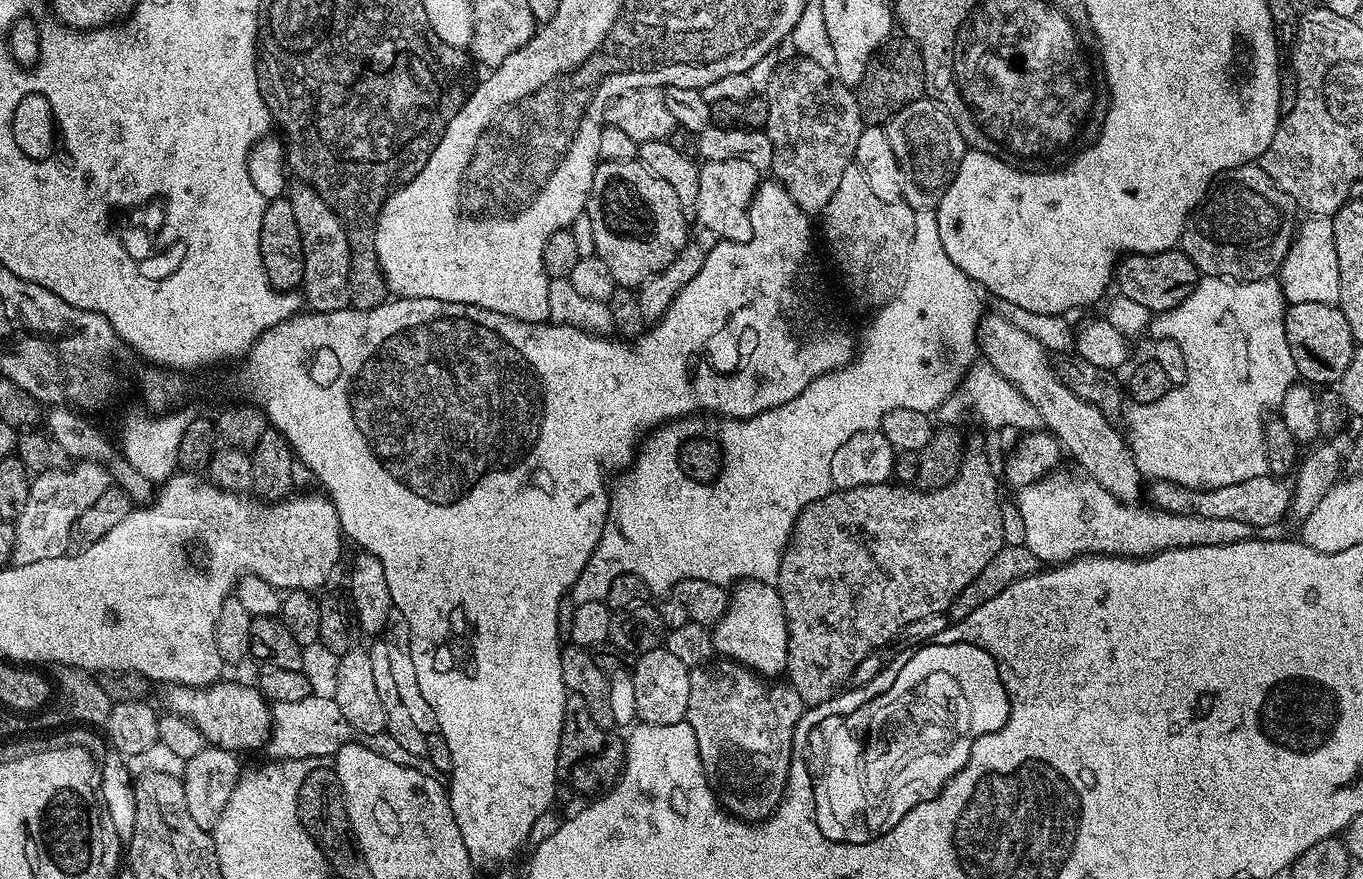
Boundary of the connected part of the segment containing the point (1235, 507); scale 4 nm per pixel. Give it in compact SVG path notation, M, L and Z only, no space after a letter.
M1261 474L1242 480L1239 484L1222 484L1218 488L1187 488L1174 482L1154 480L1147 485L1146 496L1152 499L1151 507L1161 512L1169 512L1175 516L1238 518L1238 522L1246 522L1253 530L1260 530L1278 523L1284 515L1289 515L1292 507L1292 484L1287 479L1271 474Z

